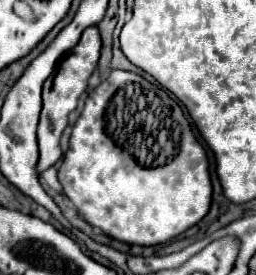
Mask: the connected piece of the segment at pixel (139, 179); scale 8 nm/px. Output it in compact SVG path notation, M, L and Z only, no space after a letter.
M112 71L96 89L92 89L86 97L84 109L80 113L80 117L76 119L76 123L72 125L72 135L70 135L70 143L68 149L64 151L62 163L58 167L58 181L64 189L64 195L74 203L74 207L78 209L78 213L92 225L92 227L100 227L106 235L124 241L124 243L132 243L132 245L160 245L166 243L170 239L174 239L176 235L184 233L188 227L196 225L210 207L212 201L212 185L210 185L210 173L208 173L208 157L204 147L198 143L198 139L194 139L192 127L184 117L184 111L180 107L180 103L160 85L146 81L142 75L130 73L130 71Z

